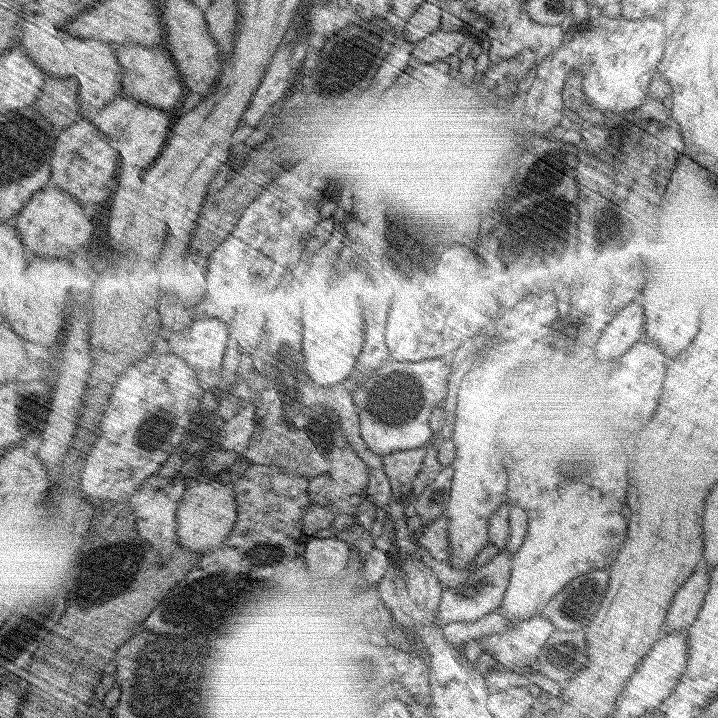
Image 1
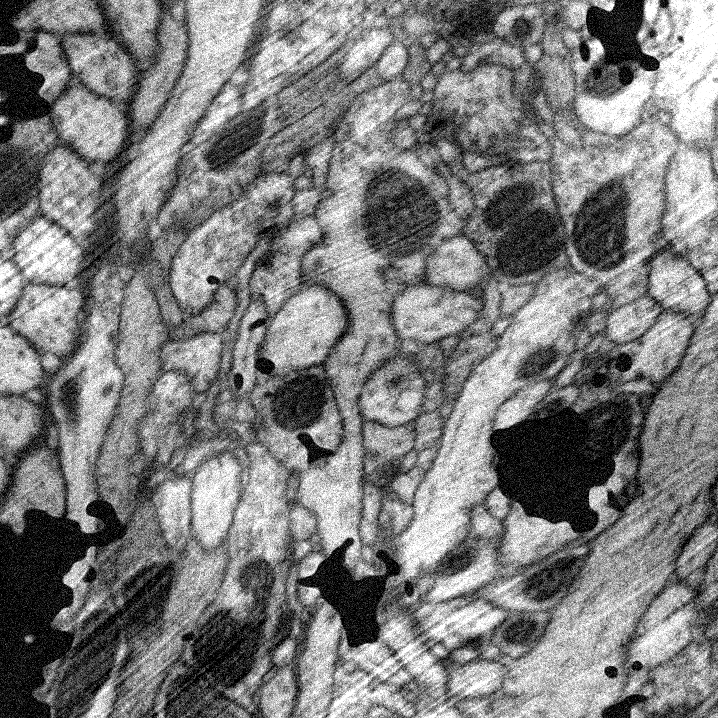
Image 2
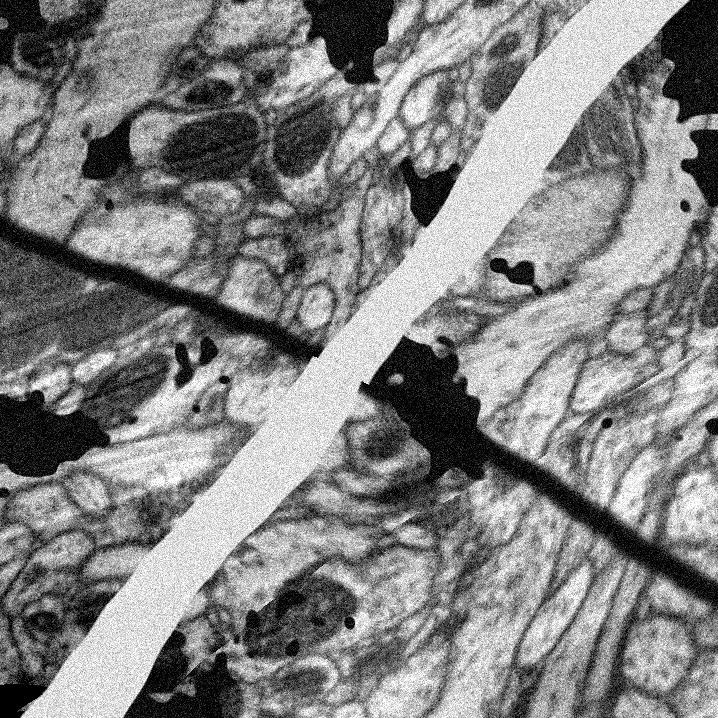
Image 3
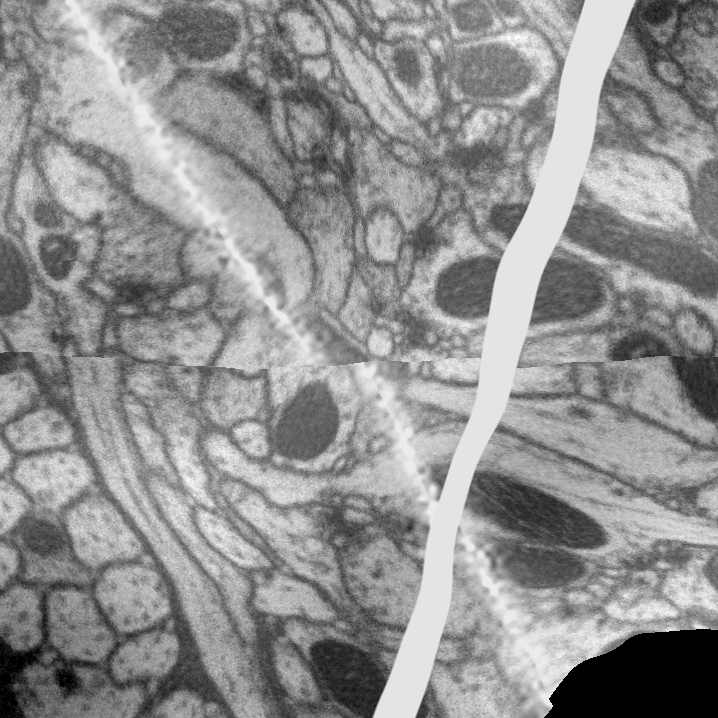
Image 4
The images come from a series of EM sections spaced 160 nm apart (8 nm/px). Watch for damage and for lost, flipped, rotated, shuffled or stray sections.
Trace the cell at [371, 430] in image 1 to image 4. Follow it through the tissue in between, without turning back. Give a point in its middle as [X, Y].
[381, 237]

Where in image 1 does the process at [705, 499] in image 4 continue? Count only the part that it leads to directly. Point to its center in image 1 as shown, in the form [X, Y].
[672, 318]

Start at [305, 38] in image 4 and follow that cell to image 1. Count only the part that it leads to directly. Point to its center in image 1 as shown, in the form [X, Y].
[328, 556]

